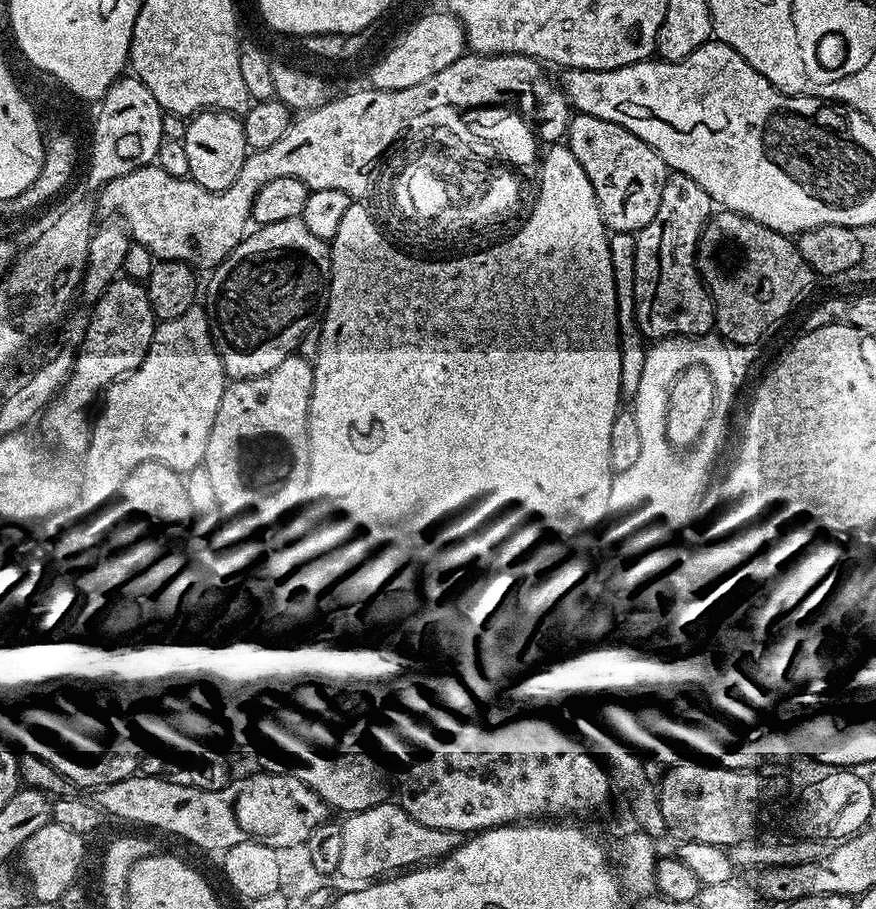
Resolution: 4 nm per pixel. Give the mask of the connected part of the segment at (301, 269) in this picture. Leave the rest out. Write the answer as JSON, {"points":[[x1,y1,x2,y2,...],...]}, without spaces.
{"points":[[286,218,286,222,259,225,249,231,244,241,217,268,211,269,208,297,202,307,208,314,212,340,220,355,229,381,249,380,274,370,299,349,310,326,321,319,332,286,332,249,329,241,317,238,304,220]]}

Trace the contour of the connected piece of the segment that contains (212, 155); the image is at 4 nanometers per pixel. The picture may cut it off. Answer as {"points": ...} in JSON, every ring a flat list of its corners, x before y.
{"points":[[205,110,196,113,187,124,188,129,182,133,182,139,186,146,186,158,190,161,190,179,211,192,224,192,234,186,244,165,244,157,250,151,243,119,231,112]]}

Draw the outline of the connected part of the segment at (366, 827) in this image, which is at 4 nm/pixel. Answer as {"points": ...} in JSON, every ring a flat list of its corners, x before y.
{"points":[[396,802,375,804,373,808,351,813,345,820,348,821,344,825,339,825,338,828,342,834,342,858,338,872,348,880,356,880,352,882,375,882,399,870,411,870,417,866,438,861,450,851,449,833,434,826,422,826,422,822,414,822,414,818,410,818,410,814,406,814,406,810,402,810]]}

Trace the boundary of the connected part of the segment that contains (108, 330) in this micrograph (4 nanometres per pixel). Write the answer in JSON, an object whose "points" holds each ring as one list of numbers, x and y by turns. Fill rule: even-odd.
{"points":[[118,278,94,301,91,308,92,317,88,320,88,329,84,332,84,341,80,344,80,352,75,353,76,361,72,367,72,377,66,381,59,396,42,413,45,438,50,443,65,448,68,452,76,452,75,454,83,454,88,449,88,437,90,435,88,407,92,403,94,403,93,405,97,403,98,397,108,385,119,380,121,376,127,376,129,372,133,372,144,361,150,350,150,342,158,323,155,314,152,313,148,289,139,280]]}

